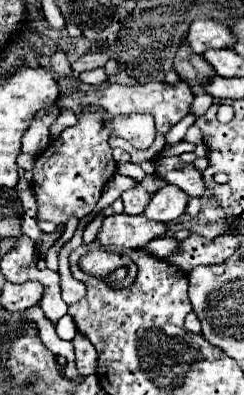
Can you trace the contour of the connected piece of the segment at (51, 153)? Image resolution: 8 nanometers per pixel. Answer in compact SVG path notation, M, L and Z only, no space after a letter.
M94 106L92 110L84 110L84 114L78 116L76 126L66 128L60 138L52 140L34 164L32 188L38 202L38 222L66 222L72 214L82 218L94 210L106 182L116 172L116 162L108 144L110 136L130 140L136 148L148 148L154 142L154 118L150 114L108 116L104 110Z

